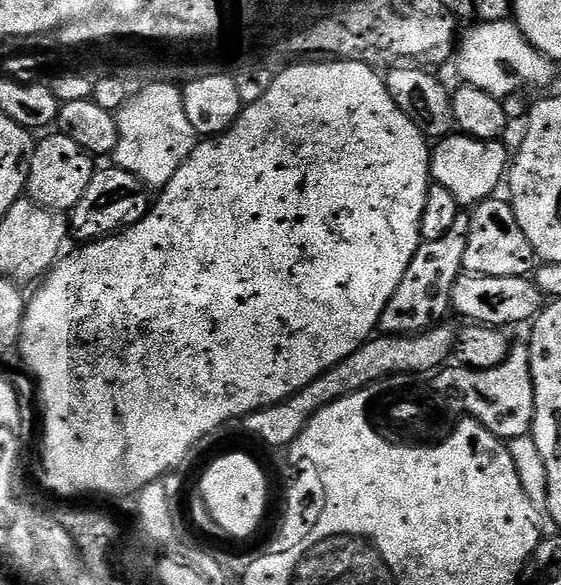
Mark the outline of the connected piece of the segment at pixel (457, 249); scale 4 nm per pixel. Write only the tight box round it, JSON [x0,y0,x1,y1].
[378,213,470,335]

